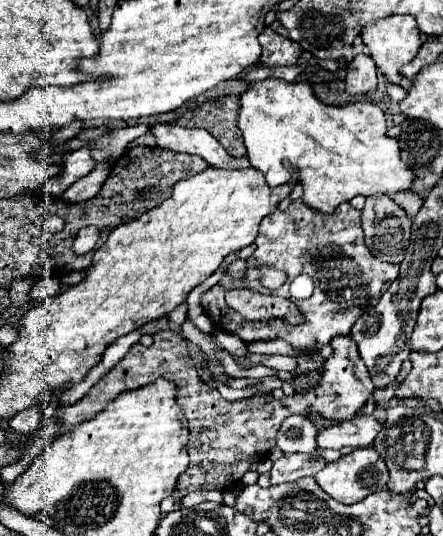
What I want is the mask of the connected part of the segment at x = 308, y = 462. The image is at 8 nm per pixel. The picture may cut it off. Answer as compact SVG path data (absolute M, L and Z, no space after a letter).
M319 452L313 454L293 454L283 456L273 464L271 470L271 484L295 482L303 476L315 476L321 468L325 468L325 458Z

